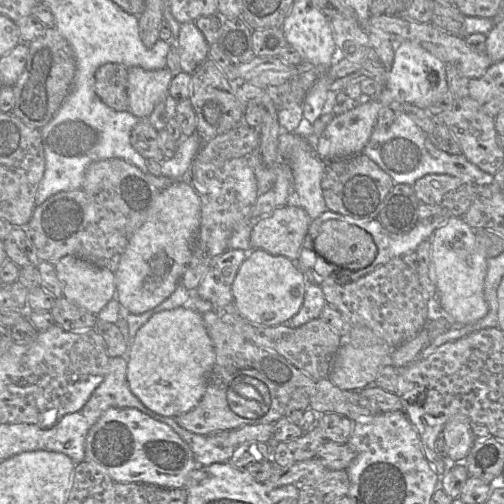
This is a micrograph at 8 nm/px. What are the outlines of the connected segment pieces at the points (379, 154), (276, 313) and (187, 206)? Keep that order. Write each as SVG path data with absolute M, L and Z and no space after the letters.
M404 113L396 114L396 118L388 130L379 129L375 126L362 153L385 171L395 184L413 186L418 179L430 174L451 175L478 185L490 185L493 180L493 175L479 169L468 161L463 154L451 155L436 148L428 139L426 133Z
M262 249L247 250L247 258L232 284L233 303L240 314L262 326L281 325L294 317L304 302L305 292L305 273L297 263Z
M187 178L174 180L169 187L158 192L145 222L131 238L115 272L115 298L132 314L152 310L174 292L198 238L200 198Z

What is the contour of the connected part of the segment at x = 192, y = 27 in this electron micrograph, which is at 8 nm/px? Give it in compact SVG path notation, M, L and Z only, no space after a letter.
M194 22L180 24L177 49L181 70L192 75L208 58L209 44Z

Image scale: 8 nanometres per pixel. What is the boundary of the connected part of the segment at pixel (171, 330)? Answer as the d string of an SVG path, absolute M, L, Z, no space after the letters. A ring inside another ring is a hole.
M189 306L155 313L137 332L127 353L132 393L153 412L176 418L202 399L216 359L202 314Z

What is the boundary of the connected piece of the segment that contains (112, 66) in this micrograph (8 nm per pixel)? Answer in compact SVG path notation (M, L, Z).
M106 63L100 66L94 76L94 88L97 96L116 111L128 111L128 69L118 63Z

